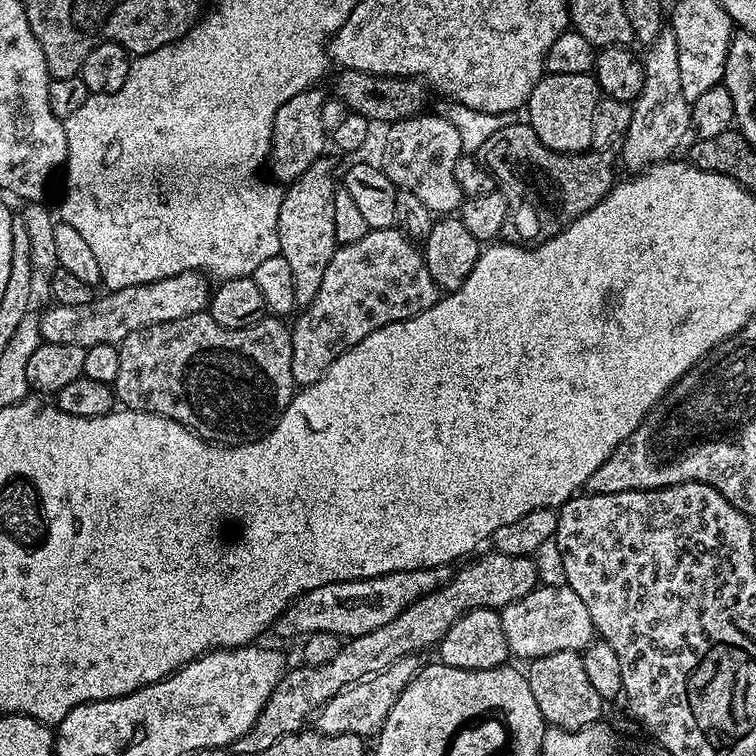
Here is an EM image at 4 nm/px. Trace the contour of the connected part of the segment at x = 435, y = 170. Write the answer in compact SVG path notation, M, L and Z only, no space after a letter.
M421 114L399 120L387 129L382 167L402 192L414 194L434 214L452 214L465 199L456 181L456 163L462 155L462 138L454 126L439 114Z

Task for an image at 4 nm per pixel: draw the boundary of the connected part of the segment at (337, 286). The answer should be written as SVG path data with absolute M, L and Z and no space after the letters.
M399 227L374 228L362 238L358 238L358 242L339 245L326 266L326 274L322 274L322 286L318 286L318 294L314 294L314 302L306 305L295 317L296 324L291 325L290 370L294 374L297 385L318 382L318 378L326 374L330 365L343 352L358 346L362 338L374 334L374 330L382 330L382 326L390 326L394 322L414 318L430 310L430 306L434 306L441 299L442 290L434 282L434 278L430 278L430 270L424 261L423 251L409 240Z

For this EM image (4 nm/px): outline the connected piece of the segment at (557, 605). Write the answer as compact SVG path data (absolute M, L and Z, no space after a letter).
M552 584L546 585L545 588L544 585L537 586L530 594L526 594L526 598L516 600L513 602L513 604L507 604L505 608L499 609L502 630L506 634L508 650L513 657L521 656L521 658L524 659L524 662L531 662L540 656L545 656L546 654L558 654L559 652L580 652L581 650L587 648L589 644L593 643L594 637L596 636L596 627L592 624L590 610L586 610L586 602L582 602L582 598L578 598L578 594L574 594L574 590L572 588L567 586L559 587L560 588L555 588L555 586Z

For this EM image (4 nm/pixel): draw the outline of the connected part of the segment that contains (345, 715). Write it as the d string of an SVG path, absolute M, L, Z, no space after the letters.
M419 655L398 658L398 662L394 662L386 670L359 680L357 684L351 684L349 688L330 698L330 702L326 702L314 717L315 731L323 732L325 736L354 734L361 738L375 737L382 730L390 710L394 710L394 702L398 702L402 690L406 690L409 682L415 680L422 667L420 659Z

